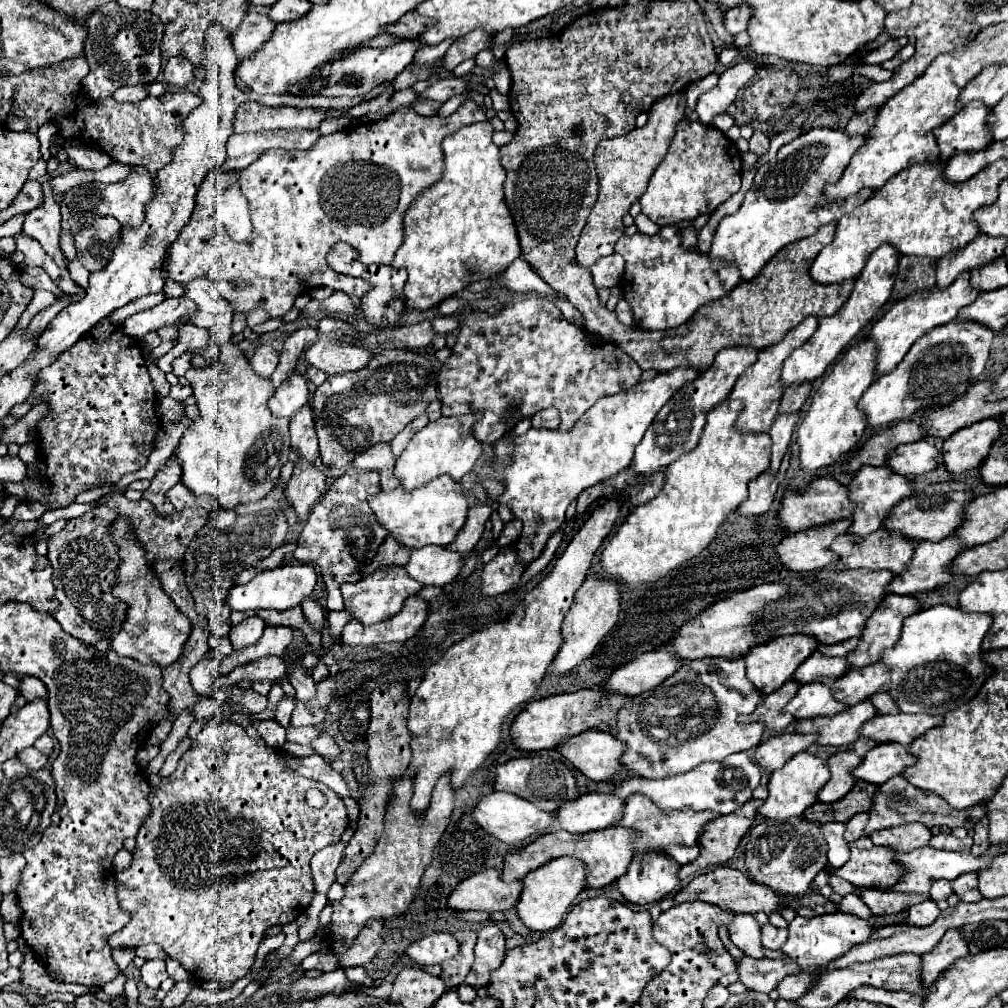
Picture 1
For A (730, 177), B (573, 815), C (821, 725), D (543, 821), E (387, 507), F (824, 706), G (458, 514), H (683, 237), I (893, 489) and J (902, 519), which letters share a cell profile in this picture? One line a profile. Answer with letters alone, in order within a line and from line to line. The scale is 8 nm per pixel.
A
B
C
D
E G
F
H
I
J

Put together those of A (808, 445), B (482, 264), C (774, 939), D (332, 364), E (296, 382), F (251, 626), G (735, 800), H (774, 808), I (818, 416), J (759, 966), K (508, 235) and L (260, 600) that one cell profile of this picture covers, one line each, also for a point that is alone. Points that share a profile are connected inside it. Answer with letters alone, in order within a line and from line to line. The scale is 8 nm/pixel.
A I
B K
C
D
E
F
G
H
J
L

